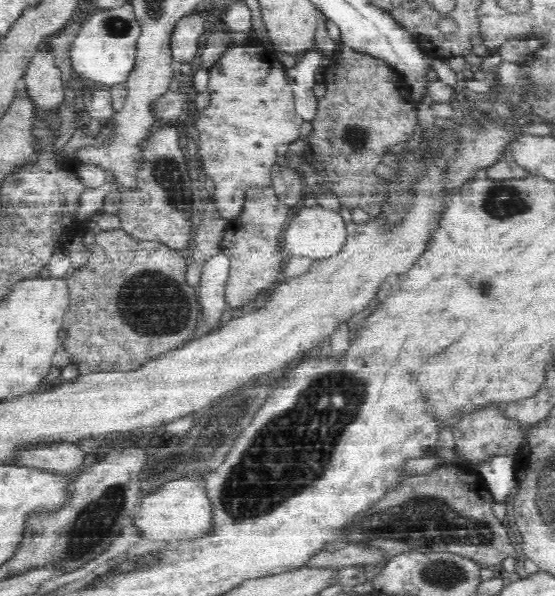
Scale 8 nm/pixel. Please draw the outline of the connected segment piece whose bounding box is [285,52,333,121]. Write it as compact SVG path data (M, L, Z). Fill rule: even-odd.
M307 53L298 57L293 67L285 67L285 75L292 89L295 108L303 120L312 121L317 111L317 97L314 95L316 70L319 66L328 66L333 54Z

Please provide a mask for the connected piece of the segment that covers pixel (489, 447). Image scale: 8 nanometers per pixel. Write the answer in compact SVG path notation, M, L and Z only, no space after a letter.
M498 406L478 408L478 411L470 412L470 415L458 422L457 427L452 428L452 432L457 450L456 459L469 459L469 462L484 462L484 459L492 456L513 457L525 444L528 434L520 421L504 416Z

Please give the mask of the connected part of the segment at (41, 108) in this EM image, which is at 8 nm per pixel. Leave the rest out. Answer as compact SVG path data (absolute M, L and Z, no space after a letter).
M47 41L42 42L40 50L30 61L26 74L27 94L35 107L35 114L58 112L64 102L64 84L61 70L55 62L55 55L47 48Z

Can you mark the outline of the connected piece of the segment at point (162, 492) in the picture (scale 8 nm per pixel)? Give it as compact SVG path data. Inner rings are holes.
M180 477L176 480L169 480L162 483L154 492L142 496L140 503L132 512L130 519L131 522L133 522L133 526L139 531L139 536L141 536L141 538L150 539L152 542L154 542L154 540L170 540L170 538L174 538L174 536L198 536L198 532L206 532L206 524L210 524L210 516L214 518L214 515L210 514L210 512L212 512L212 510L210 510L210 500L206 500L206 496L207 492L205 491L205 487L202 487L202 480L199 480L199 478Z

